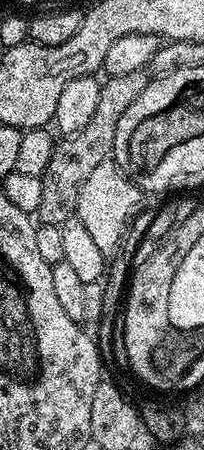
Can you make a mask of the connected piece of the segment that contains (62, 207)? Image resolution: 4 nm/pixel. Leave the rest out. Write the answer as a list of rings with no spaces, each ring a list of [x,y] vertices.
[[[147,70],[126,73],[125,75],[114,75],[103,80],[100,96],[98,97],[98,110],[94,113],[94,117],[89,118],[90,125],[86,125],[86,129],[82,129],[76,135],[61,138],[54,149],[54,157],[50,157],[50,165],[46,165],[46,173],[40,179],[38,219],[40,218],[39,222],[41,224],[49,223],[59,227],[61,223],[65,223],[69,217],[76,214],[78,193],[82,189],[86,177],[90,177],[90,173],[94,173],[95,167],[102,165],[111,156],[114,133],[118,133],[118,121],[122,121],[122,113],[126,113],[126,109],[130,109],[130,105],[134,105],[134,101],[138,101],[138,96],[142,93],[142,89],[146,89],[146,85],[149,82],[150,75]]]

